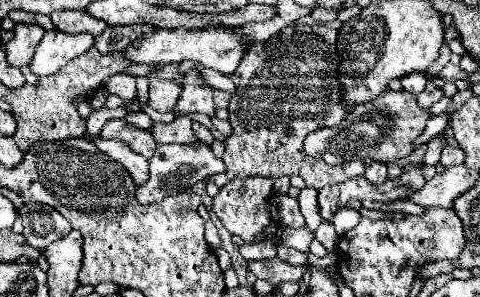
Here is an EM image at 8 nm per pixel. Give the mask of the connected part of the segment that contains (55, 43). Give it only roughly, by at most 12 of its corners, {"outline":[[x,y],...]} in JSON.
{"outline":[[46,33],[28,69],[54,75],[92,47],[88,33]]}

